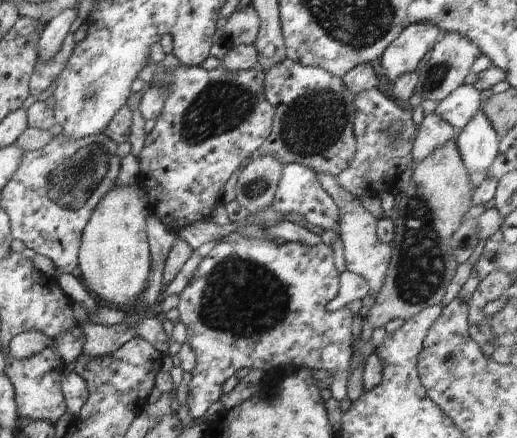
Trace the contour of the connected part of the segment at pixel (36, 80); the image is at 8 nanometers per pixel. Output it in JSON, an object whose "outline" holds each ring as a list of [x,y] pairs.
{"outline":[[[69,32],[65,44],[63,44],[63,50],[57,54],[57,58],[49,64],[43,64],[43,60],[37,64],[37,70],[35,74],[31,76],[31,96],[39,96],[43,94],[55,80],[61,78],[61,74],[65,72],[69,60],[75,56],[75,50],[77,50],[77,44],[75,44],[75,38],[73,34]]]}

